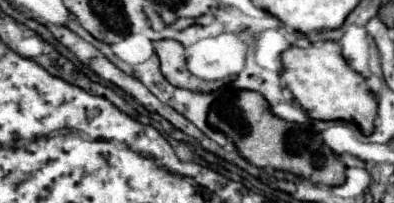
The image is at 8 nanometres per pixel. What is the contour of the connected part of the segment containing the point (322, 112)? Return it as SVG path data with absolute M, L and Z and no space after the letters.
M325 41L307 49L289 47L281 55L281 59L285 67L281 79L311 119L353 121L359 125L363 135L373 133L373 121L377 117L377 99L367 87L365 77L347 65L341 55L341 45L337 41Z

